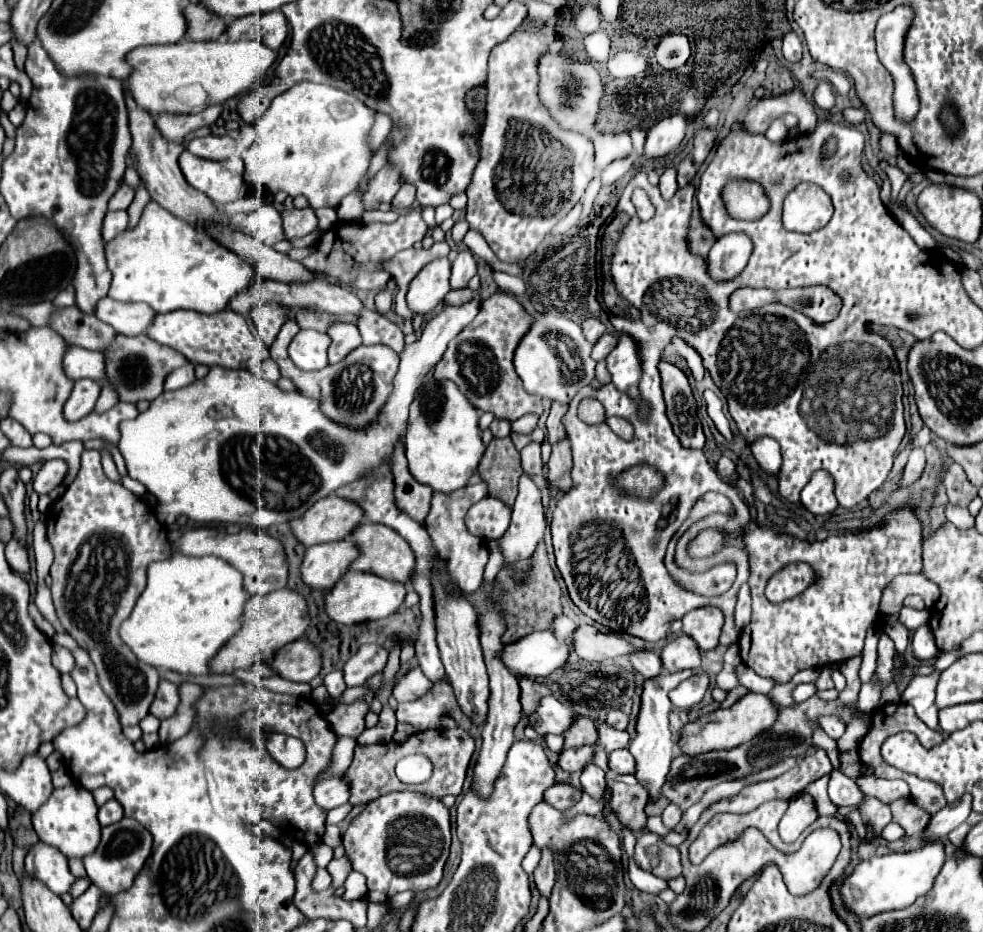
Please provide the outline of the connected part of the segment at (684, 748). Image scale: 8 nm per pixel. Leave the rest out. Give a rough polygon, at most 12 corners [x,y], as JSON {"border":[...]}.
{"border":[[747,694],[687,722],[687,756],[733,750],[769,728],[777,706]]}

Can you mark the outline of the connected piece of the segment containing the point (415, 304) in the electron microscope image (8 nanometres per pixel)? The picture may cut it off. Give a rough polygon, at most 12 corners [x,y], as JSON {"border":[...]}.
{"border":[[429,262],[409,284],[409,310],[429,314],[451,290],[451,262]]}

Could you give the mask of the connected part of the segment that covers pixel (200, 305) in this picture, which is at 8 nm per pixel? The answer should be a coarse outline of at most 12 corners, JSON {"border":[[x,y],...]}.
{"border":[[153,200],[105,242],[109,296],[221,312],[257,276]]}

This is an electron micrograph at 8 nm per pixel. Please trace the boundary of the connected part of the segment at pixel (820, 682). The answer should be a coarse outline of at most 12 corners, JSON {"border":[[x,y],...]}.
{"border":[[831,666],[819,672],[815,686],[819,690],[834,688]]}

